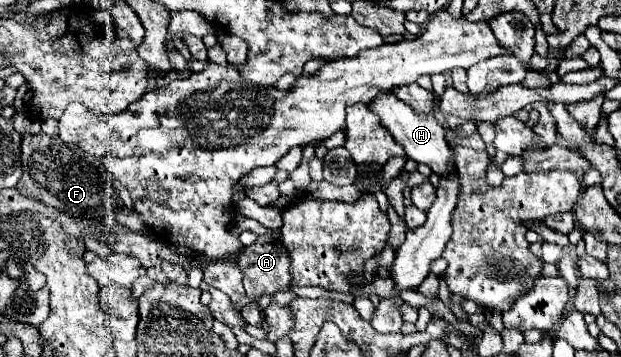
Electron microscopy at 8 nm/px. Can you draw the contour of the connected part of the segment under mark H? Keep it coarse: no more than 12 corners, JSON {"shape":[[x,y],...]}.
{"shape":[[380,92],[368,108],[406,156],[446,170],[448,144],[434,114]]}

